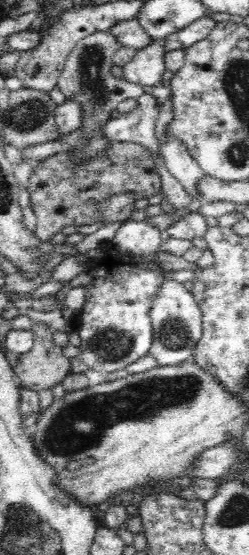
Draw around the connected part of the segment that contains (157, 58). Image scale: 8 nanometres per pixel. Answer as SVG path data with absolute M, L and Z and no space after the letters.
M166 39L153 40L149 46L138 50L127 64L122 66L125 81L139 84L141 87L162 85L162 76L166 71L164 44Z

